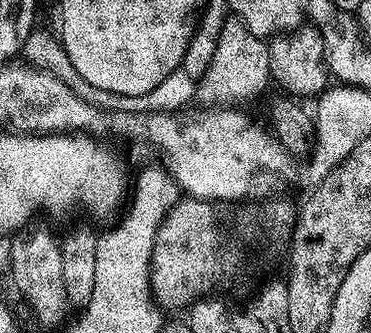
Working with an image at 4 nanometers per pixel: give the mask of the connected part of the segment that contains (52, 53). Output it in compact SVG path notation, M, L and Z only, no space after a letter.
M33 29L32 35L24 41L23 57L31 65L38 66L42 70L49 70L54 76L61 78L75 94L82 96L82 100L86 100L86 104L94 104L99 110L129 116L175 114L187 111L193 105L192 97L194 99L197 97L197 79L195 77L192 79L187 74L187 69L184 68L170 72L170 76L166 76L166 80L162 80L162 84L158 84L158 88L154 88L142 96L122 96L118 92L106 92L102 88L94 88L94 84L86 84L86 80L82 80L82 76L78 76L74 64L70 64L64 47L60 45L59 41L53 35L51 38L50 35L40 29Z

